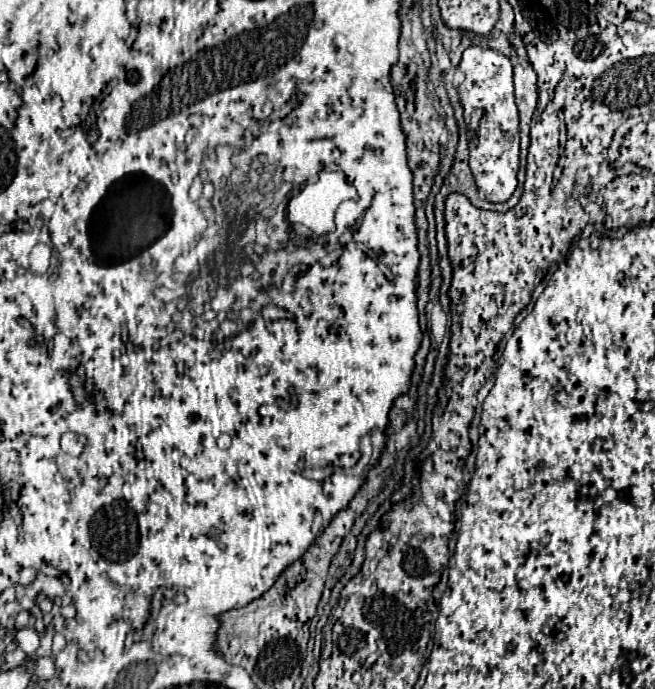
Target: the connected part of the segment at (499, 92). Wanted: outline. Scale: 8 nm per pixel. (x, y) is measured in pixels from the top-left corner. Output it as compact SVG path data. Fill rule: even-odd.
M472 45L462 53L458 69L464 73L462 85L458 85L460 103L464 107L464 119L470 119L472 111L484 109L478 127L470 133L470 171L474 175L478 191L490 203L508 201L516 189L518 173L518 151L520 151L520 131L518 131L518 111L514 103L514 83L510 61L488 47ZM468 97L468 99L466 99Z

